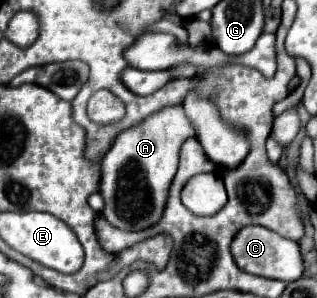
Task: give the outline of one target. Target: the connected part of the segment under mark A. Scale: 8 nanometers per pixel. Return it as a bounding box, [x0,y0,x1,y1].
[99,106,197,232]

